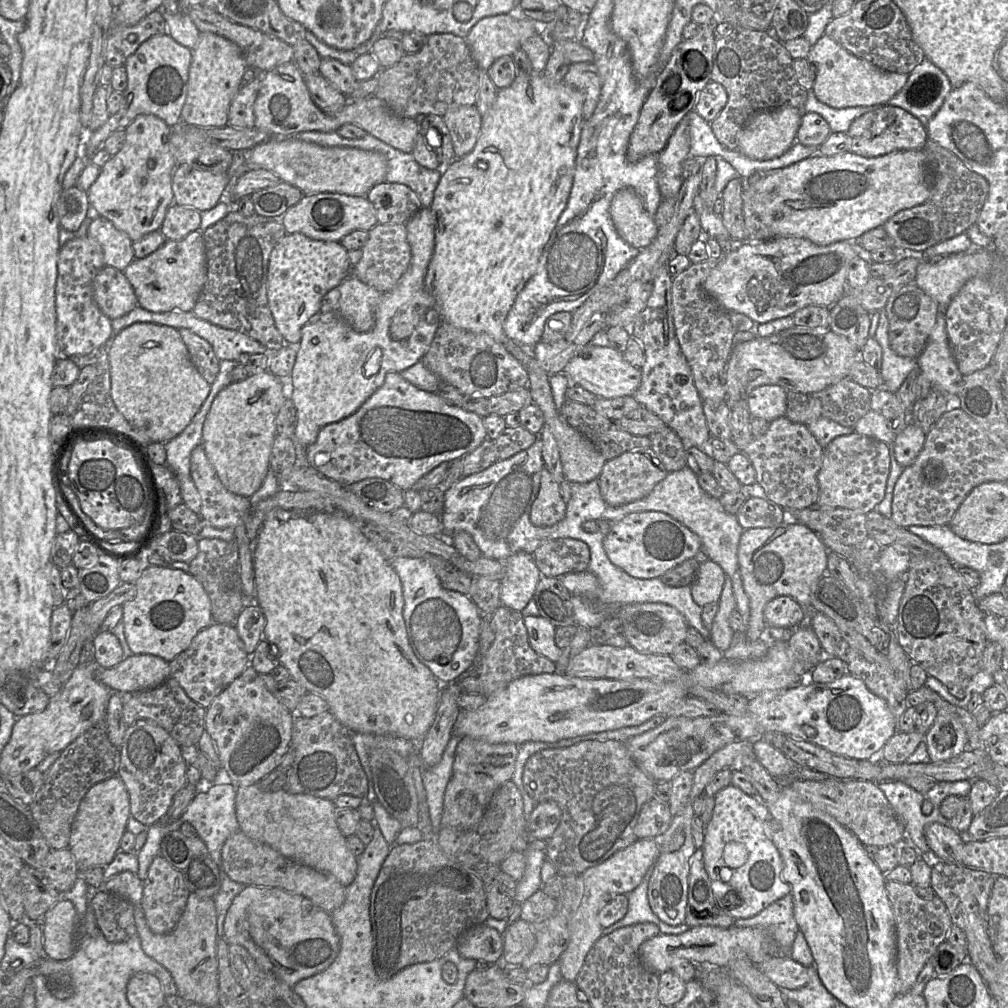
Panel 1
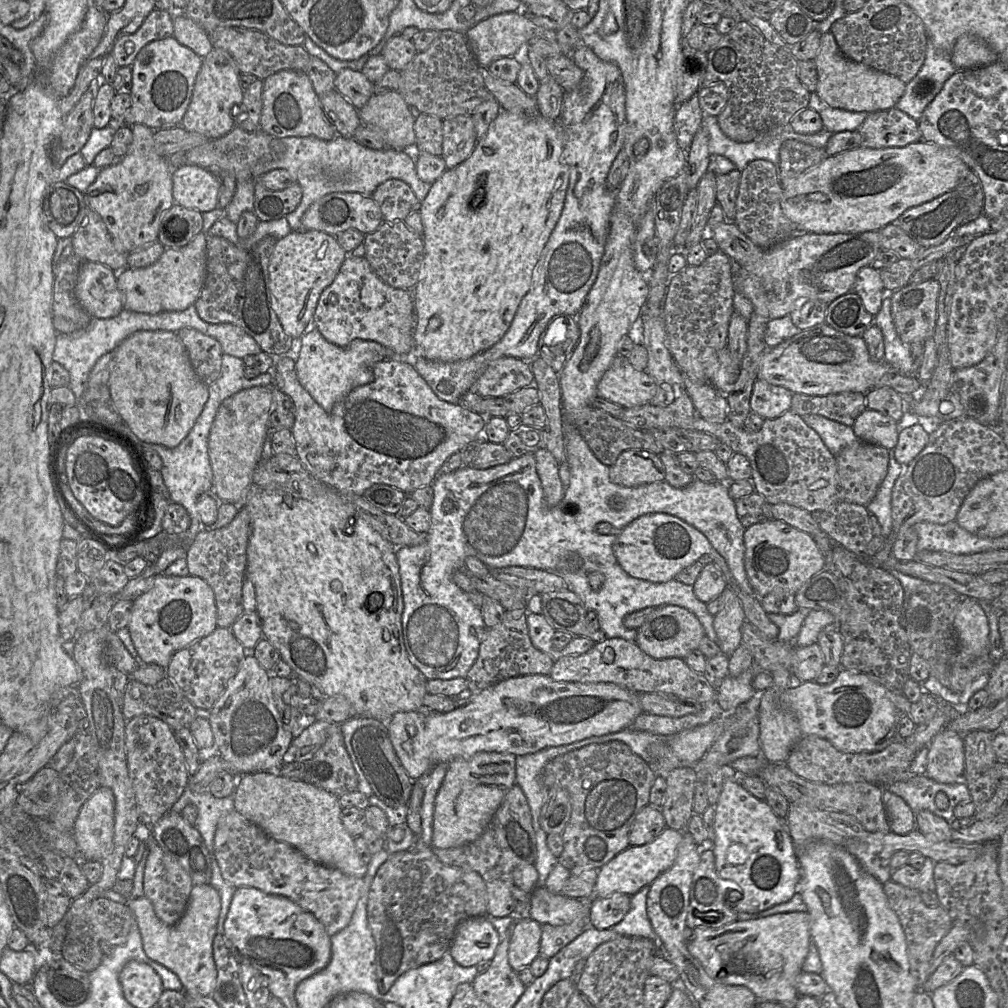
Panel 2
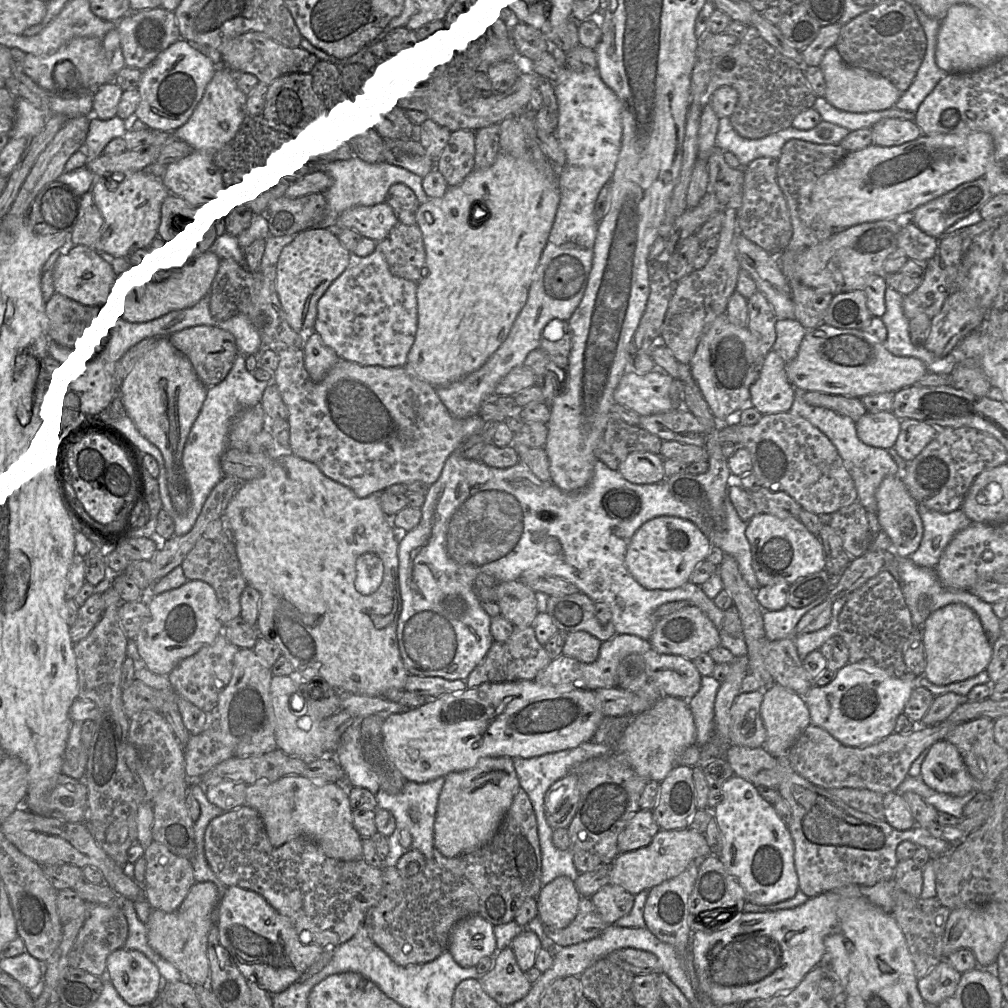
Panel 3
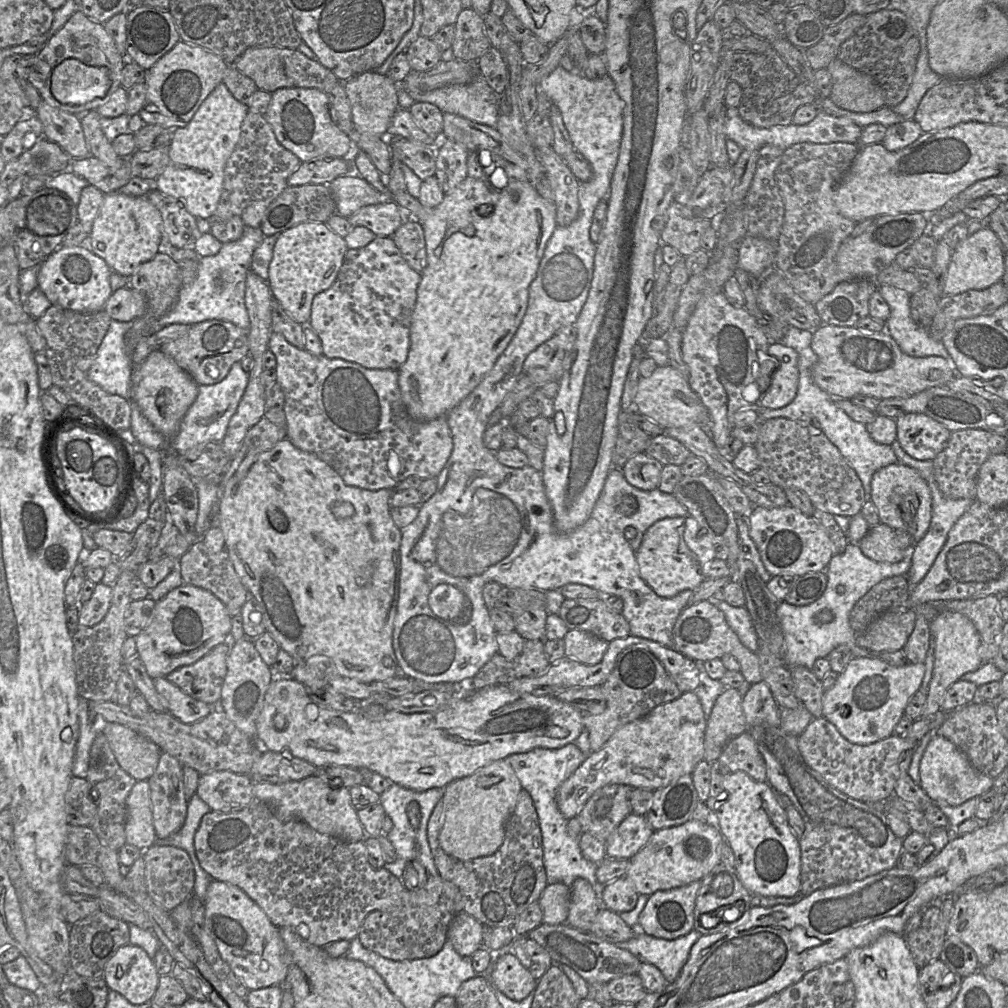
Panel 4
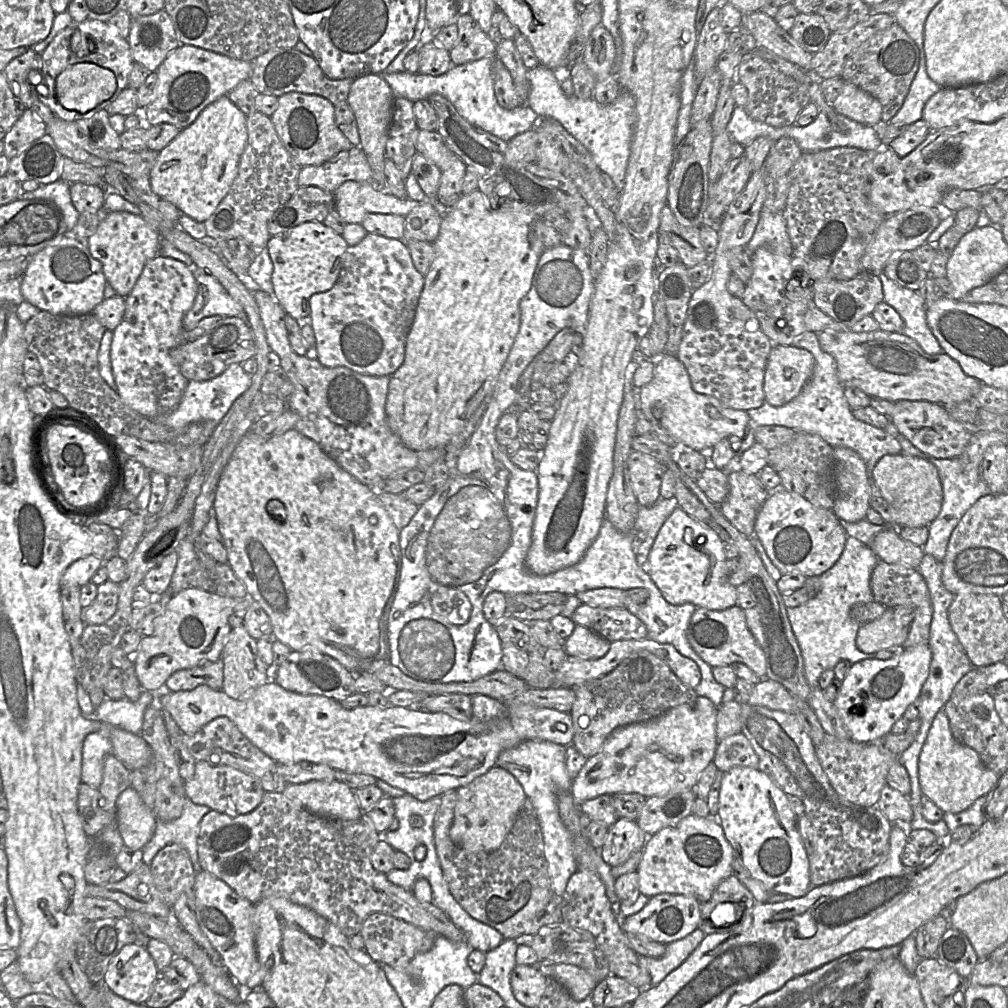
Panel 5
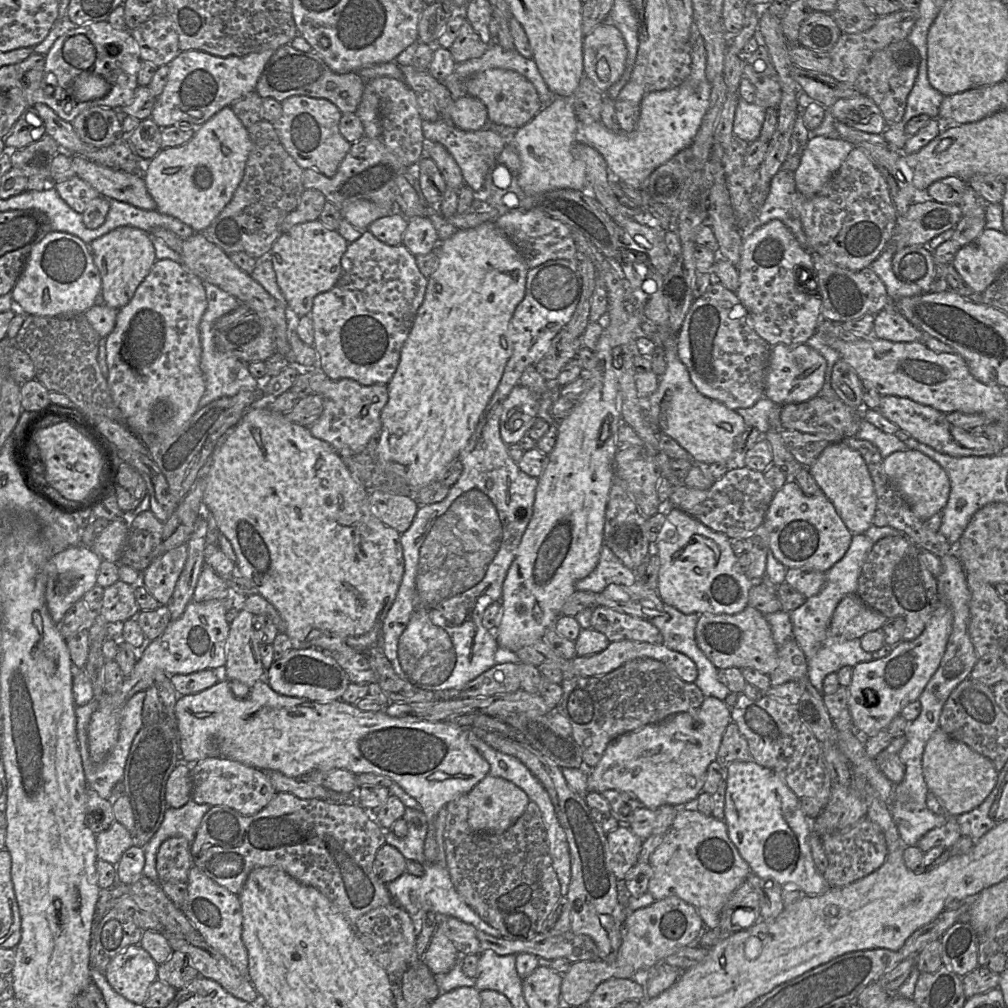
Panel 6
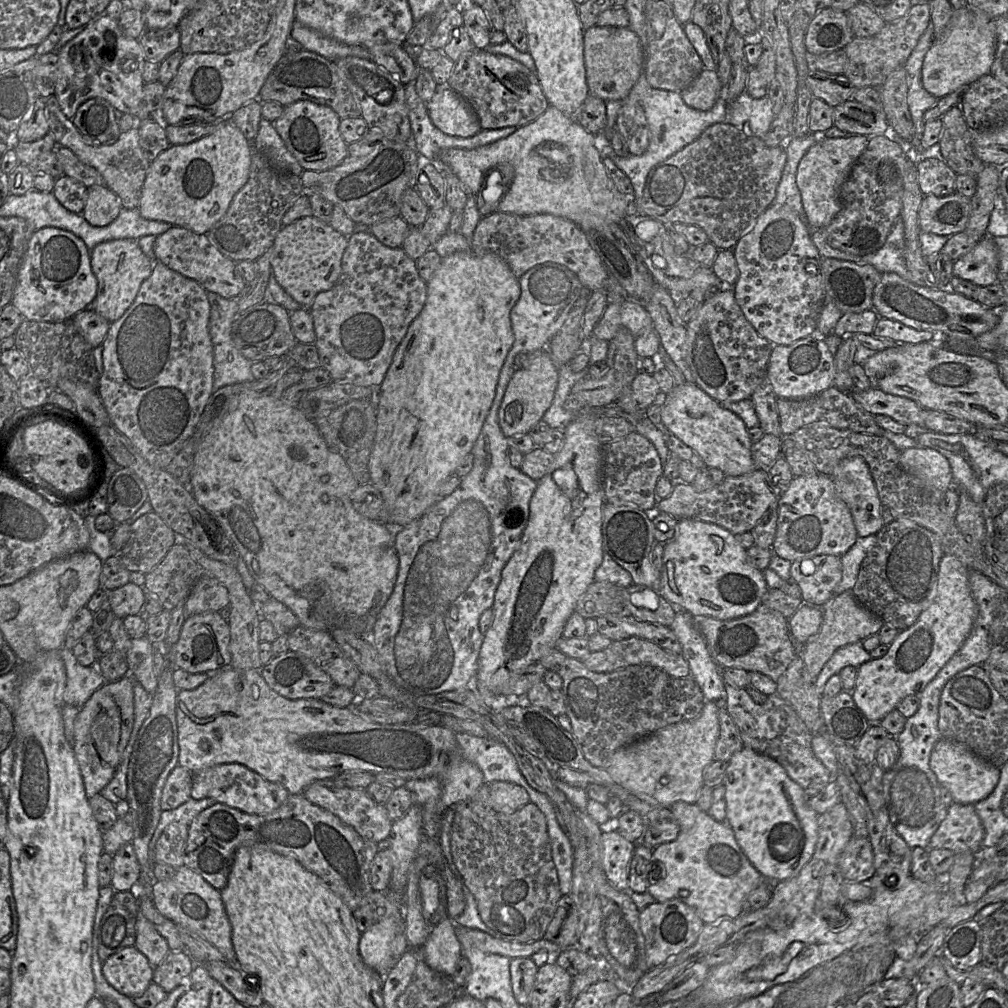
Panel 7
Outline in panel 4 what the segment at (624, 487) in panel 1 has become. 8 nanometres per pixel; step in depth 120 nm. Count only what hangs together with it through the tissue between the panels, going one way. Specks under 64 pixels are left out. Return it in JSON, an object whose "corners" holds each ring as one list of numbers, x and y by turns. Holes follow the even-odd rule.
{"corners":[[645,452,631,457,621,469,628,483,640,490,659,488,664,465]]}

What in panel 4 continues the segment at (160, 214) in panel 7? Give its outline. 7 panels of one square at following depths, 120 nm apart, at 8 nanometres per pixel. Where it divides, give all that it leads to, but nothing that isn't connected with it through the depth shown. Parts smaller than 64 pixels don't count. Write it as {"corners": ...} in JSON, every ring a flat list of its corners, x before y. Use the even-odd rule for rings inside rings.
{"corners":[[220,83,204,100,191,121,172,133,170,162,156,179,156,189,182,202,194,217,209,219,214,214,224,184,224,169,241,134,248,107,236,100,226,85]]}

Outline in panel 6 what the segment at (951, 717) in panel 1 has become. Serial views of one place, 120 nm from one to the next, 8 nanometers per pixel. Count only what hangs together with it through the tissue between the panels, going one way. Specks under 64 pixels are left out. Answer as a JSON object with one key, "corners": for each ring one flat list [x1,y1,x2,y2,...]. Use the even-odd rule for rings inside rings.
{"corners":[[940,727,926,743,922,768,928,791,939,799,948,816,959,816,978,807,994,788,999,773,990,759,950,737]]}

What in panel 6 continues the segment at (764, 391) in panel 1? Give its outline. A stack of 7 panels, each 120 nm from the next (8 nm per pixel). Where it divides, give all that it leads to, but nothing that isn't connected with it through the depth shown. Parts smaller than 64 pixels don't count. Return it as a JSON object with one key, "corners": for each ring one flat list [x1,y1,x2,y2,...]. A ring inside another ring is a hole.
{"corners":[[806,343,797,345,776,344,772,346,765,378,765,396,774,403,806,402,821,391,827,362,814,348]]}

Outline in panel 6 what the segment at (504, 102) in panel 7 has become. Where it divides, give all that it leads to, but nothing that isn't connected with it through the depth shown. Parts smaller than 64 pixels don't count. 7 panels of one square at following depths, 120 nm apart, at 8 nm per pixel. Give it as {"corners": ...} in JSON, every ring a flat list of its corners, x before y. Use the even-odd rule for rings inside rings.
{"corners":[[493,68,476,73,464,82,464,91,484,103,489,122,512,128,528,123,543,107,534,85,513,70]]}

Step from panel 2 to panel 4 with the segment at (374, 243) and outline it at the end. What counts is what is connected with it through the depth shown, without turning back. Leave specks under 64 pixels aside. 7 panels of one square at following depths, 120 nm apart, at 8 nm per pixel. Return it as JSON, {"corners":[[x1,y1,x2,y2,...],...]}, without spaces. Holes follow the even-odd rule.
{"corners":[[413,218,405,219,391,238,408,265,421,273,427,263,426,243,421,224]]}

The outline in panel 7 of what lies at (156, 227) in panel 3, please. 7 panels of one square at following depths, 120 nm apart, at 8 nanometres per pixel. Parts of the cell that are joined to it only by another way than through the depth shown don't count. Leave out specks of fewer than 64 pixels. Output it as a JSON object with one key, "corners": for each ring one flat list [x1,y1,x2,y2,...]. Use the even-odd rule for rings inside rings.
{"corners":[[116,239,98,244,91,250,91,267,97,278,98,289,87,309,96,311,110,323,120,319,134,302,141,284,151,275,154,262,144,254,136,239]]}

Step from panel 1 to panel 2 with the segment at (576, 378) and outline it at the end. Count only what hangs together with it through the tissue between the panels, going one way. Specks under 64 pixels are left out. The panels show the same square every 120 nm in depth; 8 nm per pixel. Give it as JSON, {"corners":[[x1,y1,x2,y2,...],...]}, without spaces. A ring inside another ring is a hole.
{"corners":[[617,351,611,366,597,385,597,394,624,408,632,408,650,403,656,394,656,384,654,379,645,370,636,370,629,362,629,358,622,357,619,351]]}

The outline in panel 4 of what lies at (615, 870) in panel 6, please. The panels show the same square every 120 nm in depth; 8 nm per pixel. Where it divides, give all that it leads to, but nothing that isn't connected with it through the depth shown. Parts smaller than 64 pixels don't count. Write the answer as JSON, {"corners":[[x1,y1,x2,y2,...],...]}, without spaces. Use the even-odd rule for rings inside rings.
{"corners":[[629,814,606,839,606,858,629,860,646,845,654,831,645,815]]}

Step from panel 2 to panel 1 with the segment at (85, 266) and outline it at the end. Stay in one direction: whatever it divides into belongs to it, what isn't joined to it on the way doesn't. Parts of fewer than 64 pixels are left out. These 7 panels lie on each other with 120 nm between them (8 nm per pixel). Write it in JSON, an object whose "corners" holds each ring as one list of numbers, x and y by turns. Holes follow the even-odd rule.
{"corners":[[104,266,95,276,93,299,110,320,120,318,138,306,134,289,124,272]]}

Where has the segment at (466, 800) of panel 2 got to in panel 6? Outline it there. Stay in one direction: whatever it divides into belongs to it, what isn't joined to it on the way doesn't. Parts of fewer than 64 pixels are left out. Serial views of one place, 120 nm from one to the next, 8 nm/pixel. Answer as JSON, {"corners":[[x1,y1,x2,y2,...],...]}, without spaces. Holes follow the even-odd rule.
{"corners":[[486,775,468,794,468,825,473,832,500,834,512,826,524,813,530,799,527,794,512,782]]}

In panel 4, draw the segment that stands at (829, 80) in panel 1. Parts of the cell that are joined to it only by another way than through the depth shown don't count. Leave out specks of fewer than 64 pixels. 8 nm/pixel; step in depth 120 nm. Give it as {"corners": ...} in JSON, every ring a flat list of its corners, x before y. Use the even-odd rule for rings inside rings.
{"corners":[[835,58,826,68,832,78,830,99,844,110,869,113,885,106,884,93,872,77]]}

